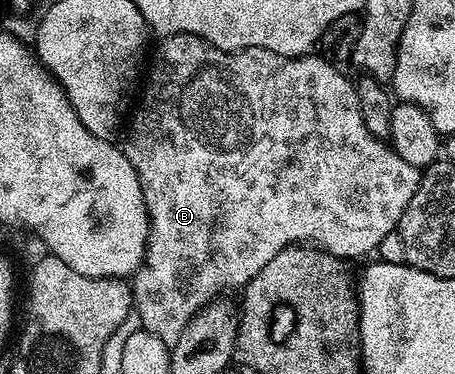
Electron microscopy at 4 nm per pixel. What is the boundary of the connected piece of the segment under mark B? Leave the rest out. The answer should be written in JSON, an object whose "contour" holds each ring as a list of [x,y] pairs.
{"contour":[[[173,33],[160,41],[163,42],[159,50],[156,53],[154,50],[149,61],[149,76],[141,93],[141,104],[129,121],[131,134],[127,137],[125,152],[129,163],[133,163],[137,171],[147,219],[151,222],[145,263],[133,274],[133,309],[138,313],[139,324],[146,332],[160,337],[167,346],[173,347],[178,343],[184,327],[202,309],[206,309],[220,295],[226,294],[223,293],[226,289],[242,290],[283,248],[306,243],[344,259],[363,257],[366,253],[374,254],[382,237],[398,230],[401,215],[405,207],[409,207],[409,199],[413,199],[419,186],[421,171],[405,163],[405,159],[401,159],[401,155],[397,155],[386,140],[374,137],[369,127],[365,127],[353,81],[345,74],[338,73],[335,70],[338,68],[322,56],[286,57],[277,55],[277,51],[264,49],[238,49],[236,53],[227,53],[223,49],[214,49],[200,37],[188,33]]]}

